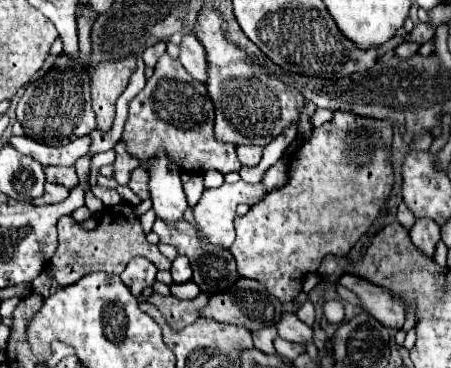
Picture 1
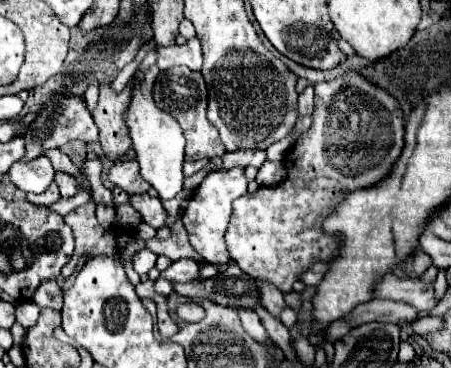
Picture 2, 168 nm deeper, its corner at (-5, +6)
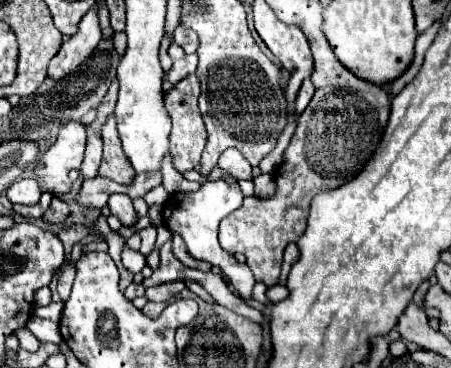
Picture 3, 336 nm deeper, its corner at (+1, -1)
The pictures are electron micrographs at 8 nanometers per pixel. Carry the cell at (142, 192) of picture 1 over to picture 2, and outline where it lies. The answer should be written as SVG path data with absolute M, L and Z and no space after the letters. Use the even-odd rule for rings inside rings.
M125 161L125 163L115 163L109 171L109 179L125 189L127 193L135 195L135 193L147 193L151 189L151 185L141 177L139 173L139 165L137 161Z

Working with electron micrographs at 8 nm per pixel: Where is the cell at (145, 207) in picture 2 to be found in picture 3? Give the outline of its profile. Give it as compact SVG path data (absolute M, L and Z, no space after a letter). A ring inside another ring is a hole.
M113 194L113 196L109 196L107 206L109 206L109 212L123 222L123 226L133 226L137 222L137 214L135 214L135 208L133 208L133 202L129 196Z

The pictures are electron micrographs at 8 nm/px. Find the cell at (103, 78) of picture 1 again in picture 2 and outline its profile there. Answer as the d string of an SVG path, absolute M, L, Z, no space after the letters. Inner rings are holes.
M129 79L125 89L119 93L115 93L111 81L99 87L99 101L93 111L93 121L99 127L99 143L103 145L103 155L111 161L119 159L131 147L131 137L125 125L125 113L133 89L131 81L133 79Z

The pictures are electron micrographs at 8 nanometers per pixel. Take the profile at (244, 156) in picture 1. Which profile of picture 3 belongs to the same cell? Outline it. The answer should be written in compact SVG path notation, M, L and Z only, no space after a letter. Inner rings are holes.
M229 148L221 154L217 166L233 176L235 180L249 180L251 178L251 164L243 158L243 154L237 148Z

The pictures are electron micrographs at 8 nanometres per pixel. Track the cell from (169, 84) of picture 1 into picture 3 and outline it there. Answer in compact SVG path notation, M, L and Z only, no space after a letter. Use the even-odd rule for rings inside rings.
M199 86L197 88L173 88L165 96L165 108L173 120L171 130L171 154L173 166L179 172L193 170L199 160L201 152L207 144L207 130L197 106Z

